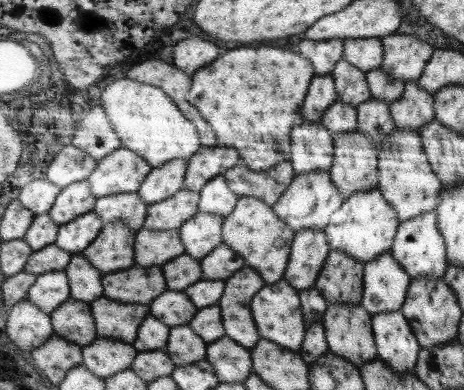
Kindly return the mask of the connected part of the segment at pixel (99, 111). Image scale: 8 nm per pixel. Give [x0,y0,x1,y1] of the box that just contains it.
[72,106,121,162]

